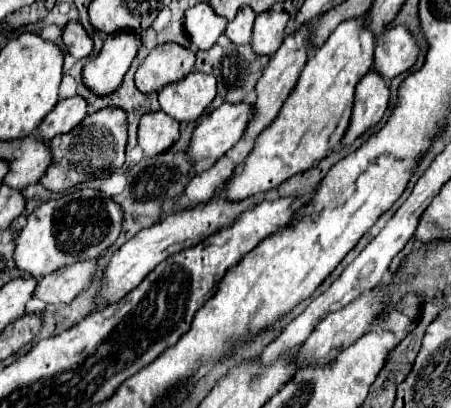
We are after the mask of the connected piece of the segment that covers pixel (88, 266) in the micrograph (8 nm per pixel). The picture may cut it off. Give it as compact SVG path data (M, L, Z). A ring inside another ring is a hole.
M98 258L92 262L76 262L72 266L64 266L64 270L54 270L38 282L34 296L44 300L48 306L68 304L92 284L96 268Z

